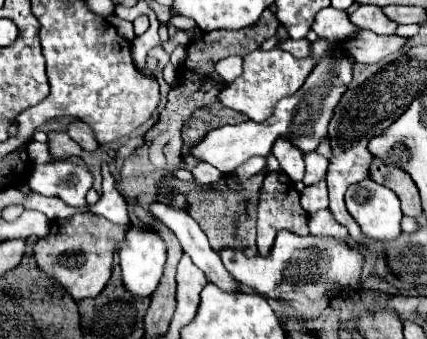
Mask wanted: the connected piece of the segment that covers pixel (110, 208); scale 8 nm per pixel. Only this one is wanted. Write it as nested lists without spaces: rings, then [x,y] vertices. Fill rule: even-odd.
[[[109,175],[108,178],[104,177],[104,181],[106,184],[105,186],[102,184],[102,196],[100,200],[90,205],[88,211],[96,215],[101,215],[115,224],[130,227],[131,221],[128,215],[127,205],[124,198],[117,191],[116,187],[114,187],[112,176]],[[107,180],[109,180],[109,182],[112,181],[111,184],[113,186],[108,187],[107,185],[109,183]]]

